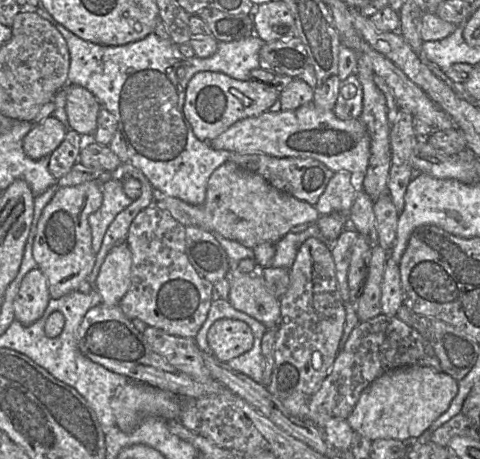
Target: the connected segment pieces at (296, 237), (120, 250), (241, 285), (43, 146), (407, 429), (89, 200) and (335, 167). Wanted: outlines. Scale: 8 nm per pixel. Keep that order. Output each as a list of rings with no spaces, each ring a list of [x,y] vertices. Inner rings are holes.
[[[313,223],[305,231],[300,233],[289,232],[275,243],[276,252],[270,267],[290,269],[294,264],[300,246],[311,237],[331,246],[331,243],[322,236],[316,223]]]
[[[125,242],[115,245],[100,266],[95,284],[106,306],[119,305],[131,283],[132,254]]]
[[[231,266],[226,279],[230,286],[228,301],[236,310],[261,322],[267,329],[278,327],[280,322],[280,299],[277,299],[267,290],[259,270],[253,274],[244,274],[233,271]]]
[[[54,116],[34,123],[30,132],[24,137],[24,153],[33,160],[50,156],[63,141],[67,130]]]
[[[402,366],[385,372],[364,389],[346,422],[355,434],[370,442],[393,439],[411,443],[447,411],[457,392],[457,381],[443,371],[427,366]]]
[[[90,181],[77,186],[58,187],[44,207],[37,222],[32,253],[37,268],[47,279],[51,299],[59,299],[75,291],[91,274],[96,254],[91,246],[92,235],[88,218],[101,207],[102,201],[100,181]]]
[[[313,102],[294,110],[264,112],[241,119],[209,141],[209,145],[215,150],[227,150],[231,153],[311,158],[335,173],[348,171],[365,174],[370,158],[370,137],[360,119],[341,120],[334,111],[320,109]]]

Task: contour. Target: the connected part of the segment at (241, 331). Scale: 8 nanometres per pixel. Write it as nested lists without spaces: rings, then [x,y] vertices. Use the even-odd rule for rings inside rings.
[[[220,319],[212,324],[207,333],[207,343],[212,355],[221,363],[248,352],[254,343],[248,324],[236,319]]]

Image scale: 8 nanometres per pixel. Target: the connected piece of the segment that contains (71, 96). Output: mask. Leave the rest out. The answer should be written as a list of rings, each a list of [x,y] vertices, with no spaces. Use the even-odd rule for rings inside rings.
[[[68,84],[66,93],[66,114],[69,128],[85,139],[91,139],[97,123],[97,116],[102,107],[96,97],[79,85]]]

